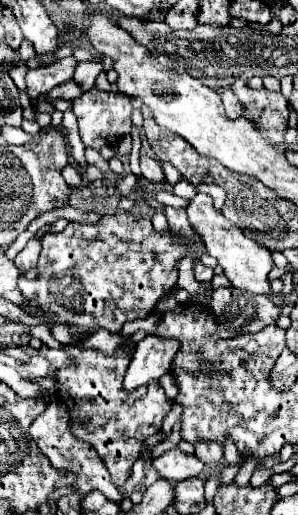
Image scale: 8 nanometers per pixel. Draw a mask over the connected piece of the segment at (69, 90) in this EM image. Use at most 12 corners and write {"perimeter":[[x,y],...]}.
{"perimeter":[[68,81],[54,87],[48,99],[72,101],[82,93],[76,83]]}

